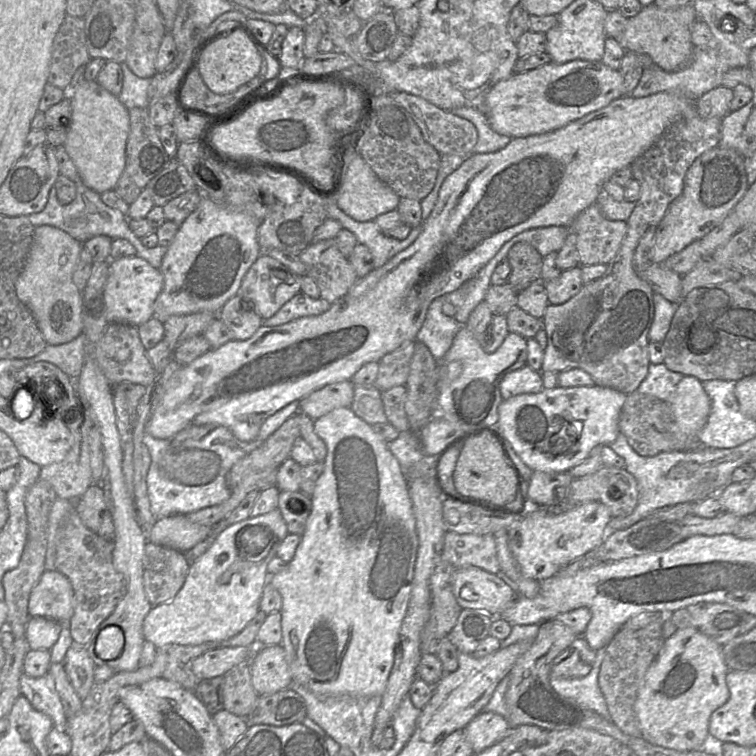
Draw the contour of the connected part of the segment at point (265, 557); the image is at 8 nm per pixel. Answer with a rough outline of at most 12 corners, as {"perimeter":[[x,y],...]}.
{"perimeter":[[225,526],[143,623],[156,647],[221,642],[259,611],[288,533]]}

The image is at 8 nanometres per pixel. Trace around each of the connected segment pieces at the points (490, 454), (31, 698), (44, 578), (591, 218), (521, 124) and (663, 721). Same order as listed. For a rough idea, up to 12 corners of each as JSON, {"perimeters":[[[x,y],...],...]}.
{"perimeters":[[[490,432],[470,438],[454,471],[461,495],[509,505],[516,478]],[[22,673],[19,687],[32,707],[65,732],[67,719],[51,675]],[[45,570],[31,591],[28,613],[63,624],[74,591],[58,571]],[[595,202],[569,226],[579,266],[609,264],[627,222],[608,219]],[[600,61],[513,73],[485,96],[510,138],[559,129],[624,96]],[[665,640],[634,704],[647,742],[700,750],[730,696],[722,646]]]}

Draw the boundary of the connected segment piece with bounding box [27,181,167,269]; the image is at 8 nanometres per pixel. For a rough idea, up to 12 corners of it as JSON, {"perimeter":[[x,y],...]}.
{"perimeter":[[80,181],[68,204],[54,186],[44,209],[28,215],[84,243],[98,236],[128,240],[159,269],[167,247],[145,247],[124,214]]}

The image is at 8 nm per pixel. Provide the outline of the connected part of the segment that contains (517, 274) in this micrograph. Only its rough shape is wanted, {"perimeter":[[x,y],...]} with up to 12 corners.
{"perimeter":[[527,242],[507,255],[508,283],[522,292],[541,280],[544,257]]}

